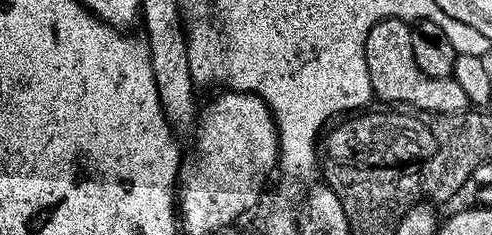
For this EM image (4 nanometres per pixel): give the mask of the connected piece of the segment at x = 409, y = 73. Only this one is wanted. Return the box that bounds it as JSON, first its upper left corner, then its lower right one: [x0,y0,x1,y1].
[365,18,470,114]

